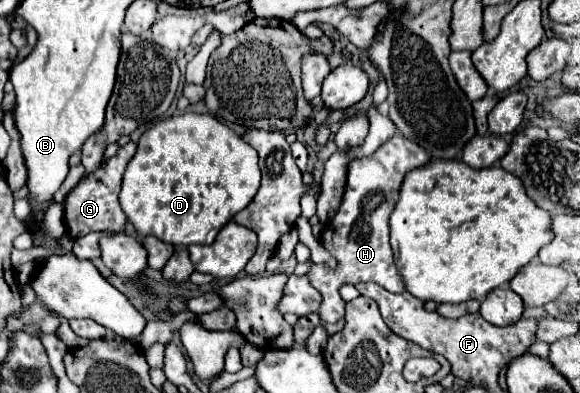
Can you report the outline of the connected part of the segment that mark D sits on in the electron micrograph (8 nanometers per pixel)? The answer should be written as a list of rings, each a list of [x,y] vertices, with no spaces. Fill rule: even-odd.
[[[186,111],[184,115],[158,121],[144,131],[138,141],[138,151],[124,173],[120,205],[142,237],[154,235],[164,243],[184,247],[192,243],[210,245],[218,231],[254,199],[258,187],[260,169],[256,151],[213,115]]]

